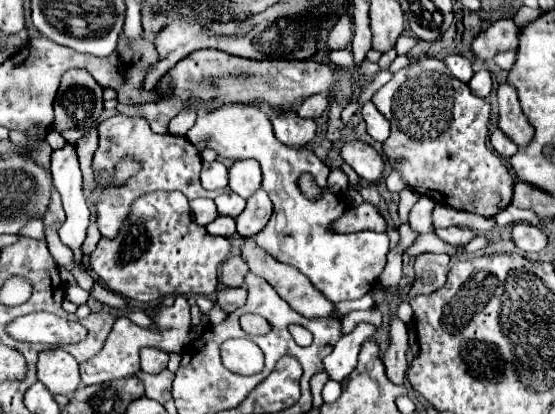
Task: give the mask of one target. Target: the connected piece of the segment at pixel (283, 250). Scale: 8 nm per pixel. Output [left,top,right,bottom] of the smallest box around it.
[187,104,389,303]

